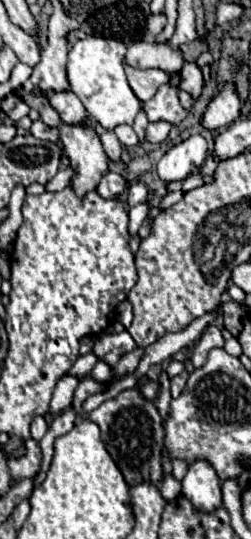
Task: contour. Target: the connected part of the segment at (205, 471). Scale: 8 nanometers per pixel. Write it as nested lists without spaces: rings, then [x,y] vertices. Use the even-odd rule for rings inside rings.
[[[194,464],[182,480],[182,496],[192,502],[198,512],[214,512],[222,506],[220,480],[210,464]]]

